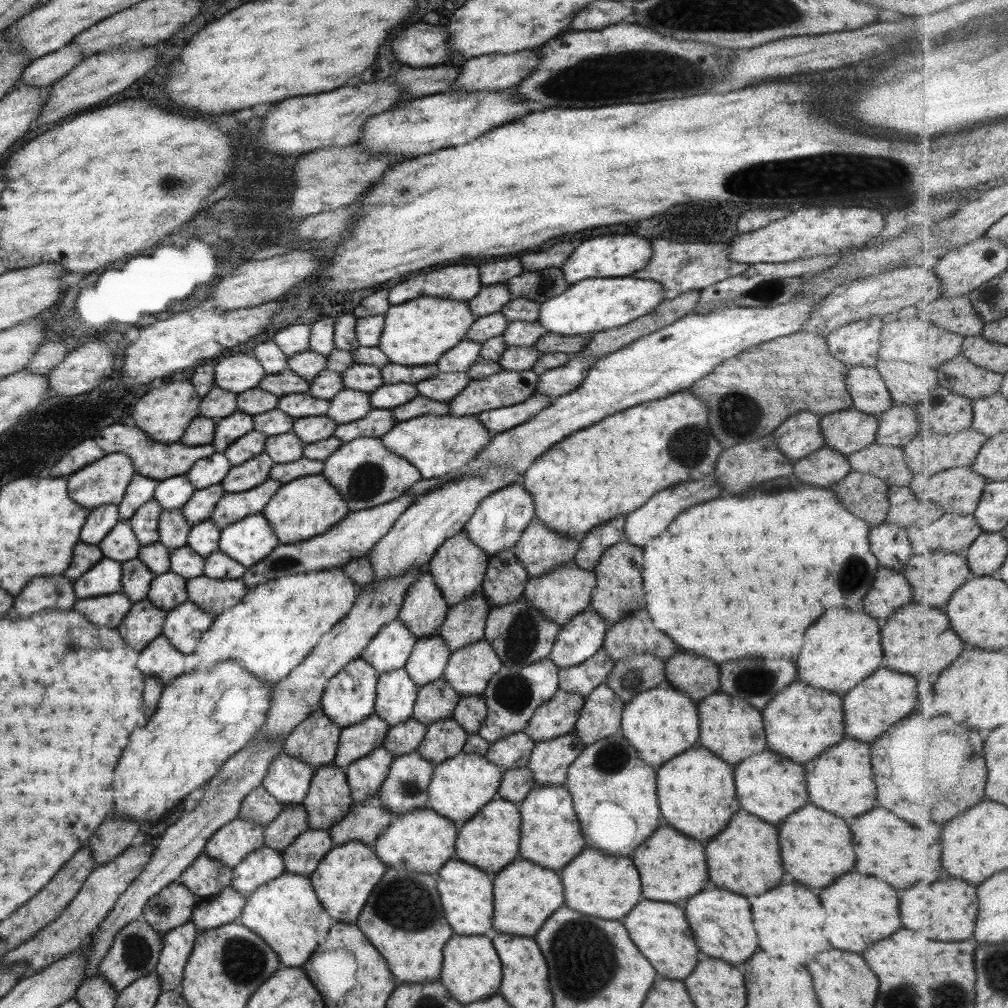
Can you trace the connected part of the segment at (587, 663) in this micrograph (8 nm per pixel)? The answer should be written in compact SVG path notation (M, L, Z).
M599 649L593 656L577 665L560 668L558 690L577 693L585 698L597 686L605 683L607 674L613 668L614 660Z

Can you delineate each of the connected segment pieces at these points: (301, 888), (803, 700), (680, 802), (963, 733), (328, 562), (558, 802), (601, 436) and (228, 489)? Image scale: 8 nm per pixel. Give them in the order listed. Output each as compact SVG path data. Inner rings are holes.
M287 872L255 888L246 898L237 922L259 936L277 954L279 962L289 968L305 964L336 923L317 900L309 876Z
M805 684L785 686L761 712L763 730L769 750L795 760L797 764L813 760L825 748L837 744L843 738L843 718L841 718L841 700L835 694L823 692L819 688L809 688Z
M703 747L689 748L679 756L667 760L656 768L656 796L661 816L667 824L685 836L699 842L707 842L719 834L729 816L737 812L735 788L733 788L733 766L725 764Z
M907 716L889 726L871 742L871 766L877 786L877 802L905 822L923 822L923 814L945 826L951 818L985 798L987 764L983 758L983 738L977 730L955 724L951 718L923 720Z
M403 494L384 504L360 509L358 511L349 511L343 520L339 520L327 532L312 536L307 540L301 540L293 544L281 544L263 558L260 562L249 566L240 580L247 588L255 587L257 584L263 584L267 580L282 578L283 576L295 576L305 572L321 571L330 567L345 566L350 561L371 551L371 547L389 532L395 519L399 517L409 505L411 505L411 496Z
M562 785L536 786L517 805L517 809L520 814L518 853L523 859L557 873L585 846L573 812L571 795Z
M683 389L669 397L635 404L565 436L534 458L522 473L519 482L533 499L534 516L547 529L579 542L591 528L619 515L627 516L656 492L677 482L695 481L711 475L723 448L711 436L707 416L705 403L691 395L688 389Z
M257 454L237 466L232 466L221 480L225 493L243 492L251 487L257 487L268 479L269 471L274 463L265 454Z

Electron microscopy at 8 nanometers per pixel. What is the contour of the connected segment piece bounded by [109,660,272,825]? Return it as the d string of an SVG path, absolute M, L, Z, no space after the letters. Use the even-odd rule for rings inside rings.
M225 660L213 664L211 668L193 668L165 683L153 718L143 728L139 728L139 732L129 736L129 744L123 748L115 766L109 788L113 814L142 825L157 820L175 804L179 804L189 792L207 784L225 760L257 736L269 709L271 686L255 680L249 676L249 672L243 672L235 660Z

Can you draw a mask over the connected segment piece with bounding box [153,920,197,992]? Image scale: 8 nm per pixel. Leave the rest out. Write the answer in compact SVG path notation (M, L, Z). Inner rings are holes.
M190 920L162 935L162 947L153 971L159 979L161 992L178 990L181 986L183 969L196 935L195 925Z

